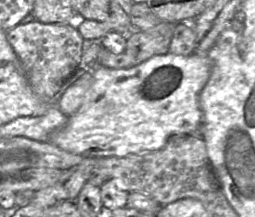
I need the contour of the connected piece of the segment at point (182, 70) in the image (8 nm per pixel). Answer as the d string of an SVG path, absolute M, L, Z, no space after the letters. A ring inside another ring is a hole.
M196 53L189 56L157 55L126 69L96 64L91 71L92 83L84 103L69 117L64 127L51 134L49 142L84 158L126 157L158 151L172 136L190 134L202 125L200 93L210 78L211 70L210 58Z

